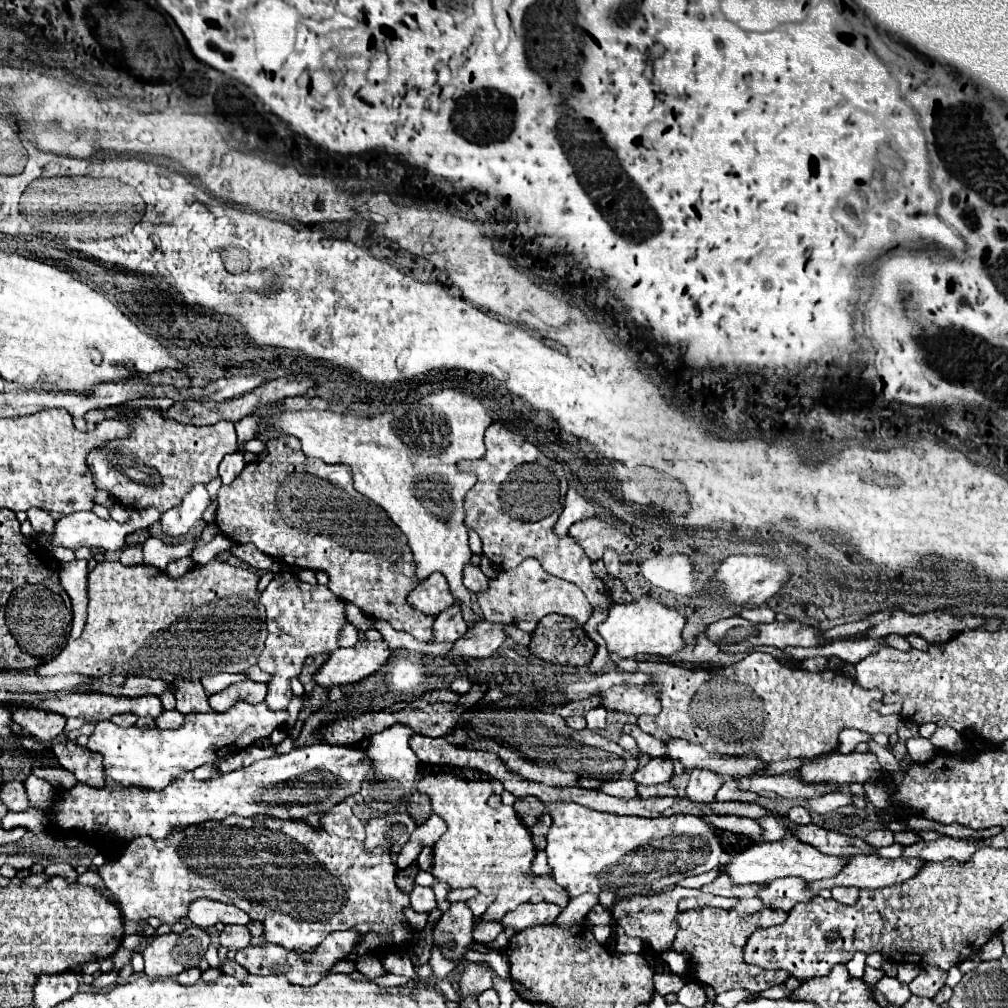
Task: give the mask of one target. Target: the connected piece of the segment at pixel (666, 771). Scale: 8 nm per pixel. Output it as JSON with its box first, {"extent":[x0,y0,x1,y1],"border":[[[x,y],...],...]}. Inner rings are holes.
{"extent":[632,758,674,784],"border":[[[650,758],[642,768],[638,768],[632,778],[638,784],[662,784],[670,782],[674,776],[674,766],[668,758]]]}

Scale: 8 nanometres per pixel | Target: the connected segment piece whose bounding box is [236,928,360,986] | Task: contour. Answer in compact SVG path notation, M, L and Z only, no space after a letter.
M350 928L344 932L332 932L326 936L326 940L318 946L318 950L306 952L306 954L294 954L294 950L286 950L284 946L274 946L270 942L264 942L262 946L246 946L236 952L236 962L244 966L250 974L274 974L274 976L286 976L290 984L298 986L314 986L314 982L322 980L336 962L346 960L346 956L358 946L360 932Z

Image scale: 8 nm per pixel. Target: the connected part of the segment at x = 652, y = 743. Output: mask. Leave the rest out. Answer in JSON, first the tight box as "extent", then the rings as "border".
{"extent":[623,724,666,757],"border":[[[636,724],[625,725],[623,732],[631,735],[636,740],[640,752],[646,753],[651,757],[665,757],[666,748],[664,743],[652,735],[642,732]]]}

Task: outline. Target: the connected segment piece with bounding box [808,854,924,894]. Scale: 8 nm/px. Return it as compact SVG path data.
M854 856L840 874L828 880L810 882L808 890L812 894L820 894L820 890L836 888L836 886L856 886L856 888L886 888L898 882L904 882L906 878L912 878L924 862L918 858L896 858L886 860L880 856Z

